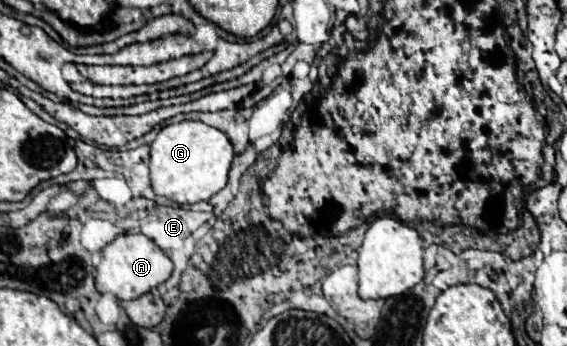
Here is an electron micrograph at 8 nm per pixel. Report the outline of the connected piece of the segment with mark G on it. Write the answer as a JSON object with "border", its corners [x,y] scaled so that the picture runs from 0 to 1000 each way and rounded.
{"border":[[[351,347],[295,358],[266,416],[266,538],[273,561],[316,590],[340,590],[372,572],[404,526],[411,416],[400,387]]]}

